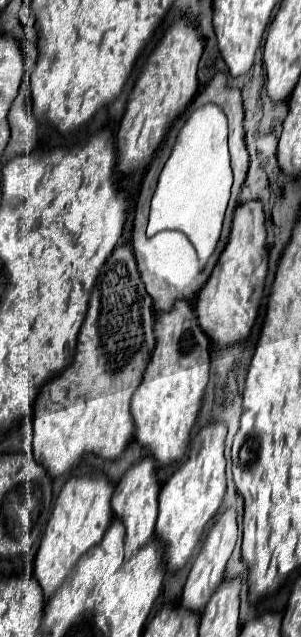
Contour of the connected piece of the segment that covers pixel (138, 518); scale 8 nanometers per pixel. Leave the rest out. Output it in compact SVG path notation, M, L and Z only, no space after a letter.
M145 457L137 465L133 465L119 481L111 507L113 513L123 521L127 535L125 535L125 559L129 559L133 553L137 553L143 545L147 545L153 539L155 531L155 521L157 521L157 497L159 497L159 481L155 475L155 461L151 457Z

